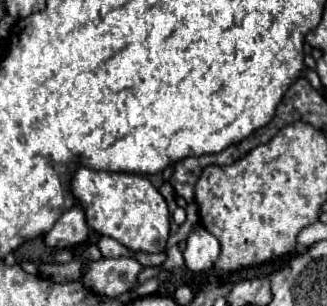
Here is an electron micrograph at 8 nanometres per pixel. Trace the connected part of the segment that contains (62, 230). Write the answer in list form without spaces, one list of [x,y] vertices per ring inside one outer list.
[[[72,207],[58,217],[56,225],[44,237],[44,241],[48,247],[54,247],[54,249],[72,249],[72,247],[86,243],[88,233],[90,233],[90,229],[86,223],[84,209]]]

